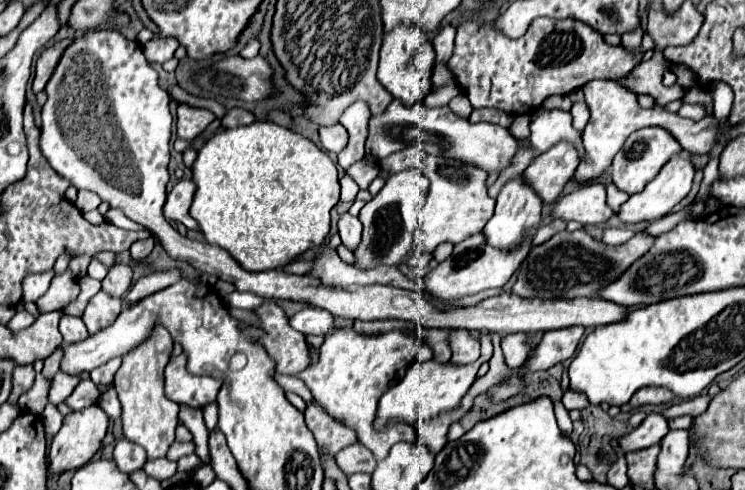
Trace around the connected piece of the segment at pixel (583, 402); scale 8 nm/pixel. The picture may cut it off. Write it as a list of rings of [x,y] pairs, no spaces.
[[[567,389],[567,393],[563,395],[563,405],[565,405],[567,411],[571,411],[571,409],[583,409],[583,407],[587,407],[589,401],[587,401],[587,397],[583,393],[575,393],[575,391]]]

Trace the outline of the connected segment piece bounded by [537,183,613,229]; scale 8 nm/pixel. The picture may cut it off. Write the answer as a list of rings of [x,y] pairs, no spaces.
[[[591,183],[587,187],[581,187],[569,195],[559,197],[551,205],[549,217],[543,217],[539,227],[545,227],[553,219],[563,219],[563,221],[579,221],[581,225],[597,225],[605,223],[613,211],[605,203],[605,187],[603,183]]]

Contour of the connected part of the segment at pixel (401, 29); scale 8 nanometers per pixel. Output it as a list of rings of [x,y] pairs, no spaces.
[[[395,25],[395,29],[389,31],[383,39],[377,79],[395,99],[403,101],[405,105],[415,105],[417,101],[425,99],[425,95],[431,91],[433,63],[435,51],[425,33],[415,25]]]

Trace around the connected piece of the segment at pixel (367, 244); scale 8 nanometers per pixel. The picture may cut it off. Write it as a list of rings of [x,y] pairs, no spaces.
[[[405,169],[389,175],[385,187],[369,201],[359,213],[359,221],[363,223],[363,241],[355,251],[357,267],[373,269],[379,265],[397,267],[405,261],[413,249],[413,229],[417,227],[419,213],[425,205],[429,191],[429,179],[419,169]]]

